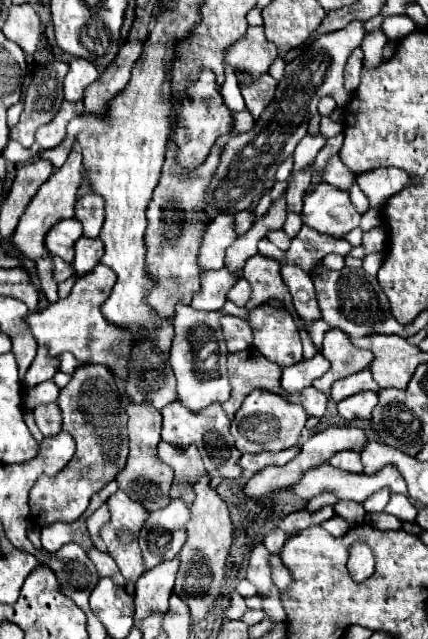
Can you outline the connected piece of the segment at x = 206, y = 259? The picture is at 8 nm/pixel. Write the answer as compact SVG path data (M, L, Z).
M217 215L207 225L207 231L203 235L197 263L201 271L209 269L221 269L223 267L223 257L225 249L237 239L237 233L233 229L233 217L231 215Z

